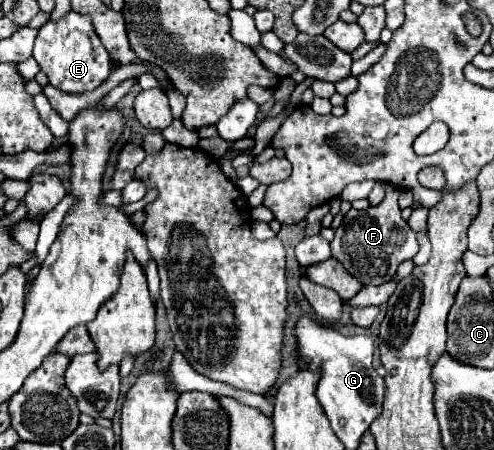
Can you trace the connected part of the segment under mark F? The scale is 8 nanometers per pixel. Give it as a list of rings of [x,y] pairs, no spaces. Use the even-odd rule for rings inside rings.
[[[386,185],[386,197],[380,205],[368,207],[366,211],[350,209],[344,215],[342,225],[336,229],[334,241],[330,243],[332,257],[344,265],[344,269],[358,279],[362,285],[384,285],[394,279],[398,265],[412,259],[418,253],[416,233],[410,229],[408,221],[402,219],[398,207],[400,189]]]

